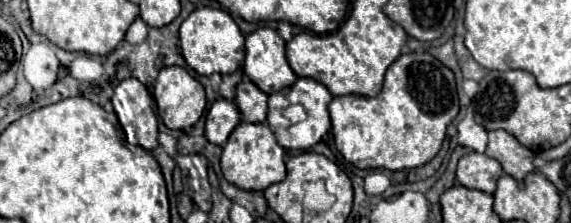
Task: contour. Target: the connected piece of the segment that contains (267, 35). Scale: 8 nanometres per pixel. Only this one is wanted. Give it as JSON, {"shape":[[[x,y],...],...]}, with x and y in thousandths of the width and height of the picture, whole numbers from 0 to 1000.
{"shape":[[[471,117],[447,135],[429,179],[426,323],[468,426],[506,395],[520,359],[499,260],[499,179]]]}

